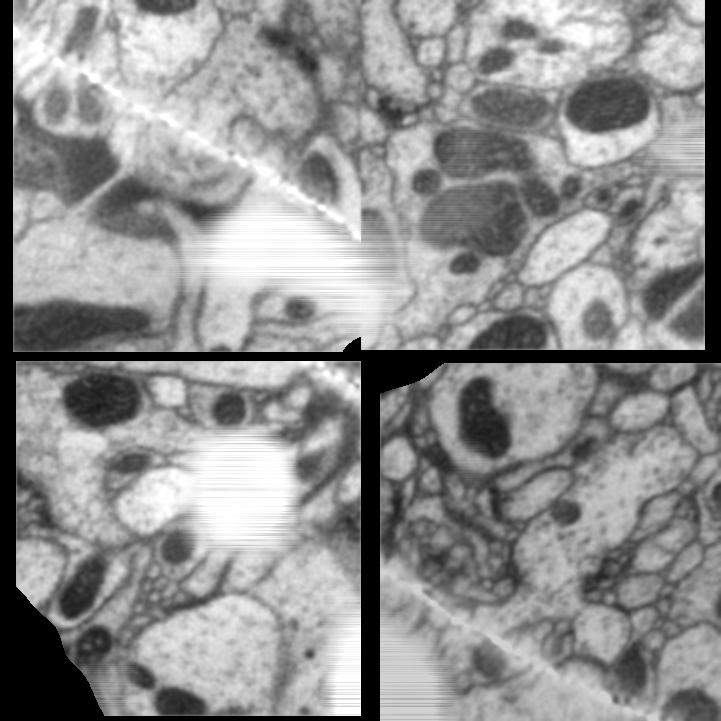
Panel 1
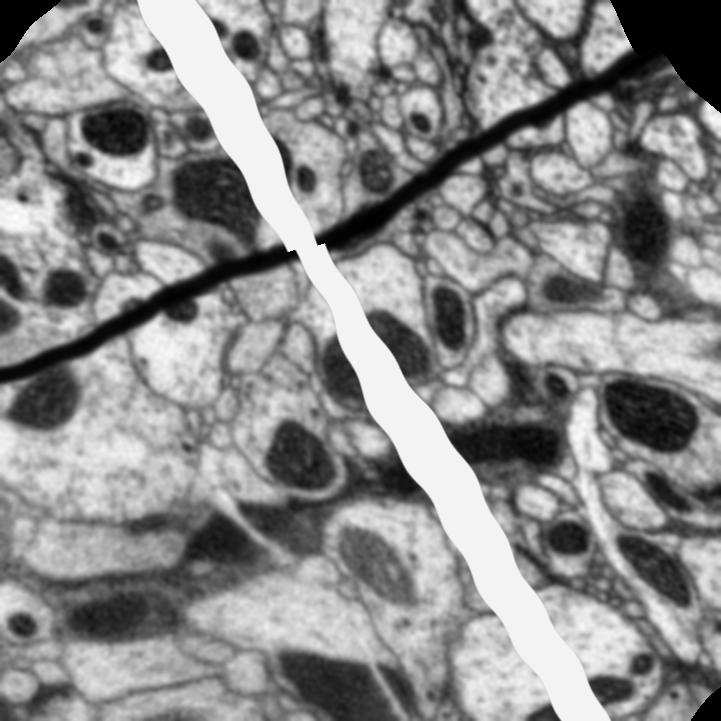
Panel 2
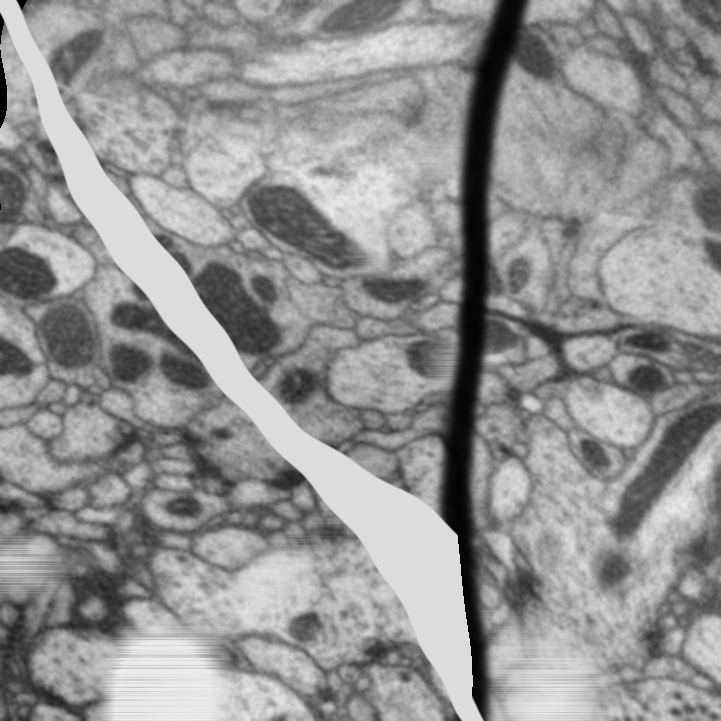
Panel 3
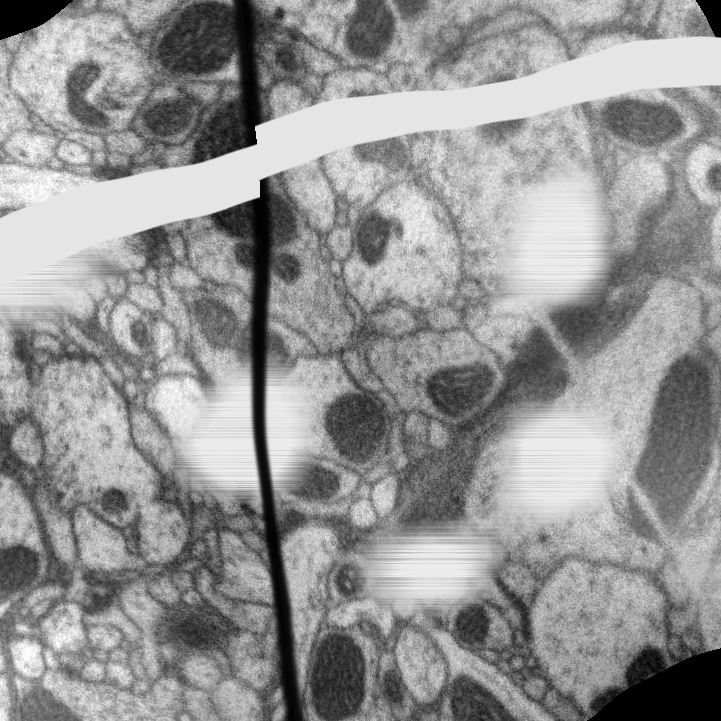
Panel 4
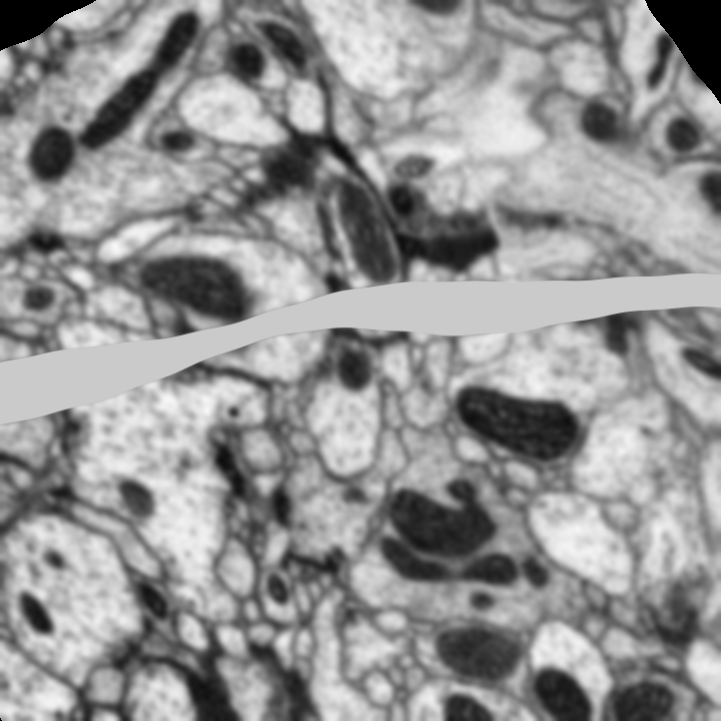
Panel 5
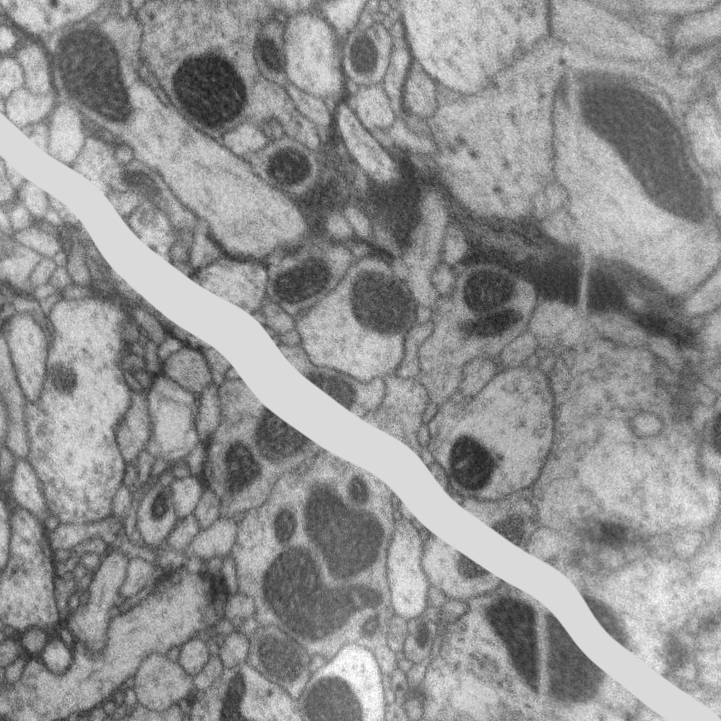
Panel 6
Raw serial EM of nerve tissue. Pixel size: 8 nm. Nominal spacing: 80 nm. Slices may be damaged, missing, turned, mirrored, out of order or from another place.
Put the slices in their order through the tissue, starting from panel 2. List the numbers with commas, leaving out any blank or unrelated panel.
2, 4, 6, 1, 3, 5

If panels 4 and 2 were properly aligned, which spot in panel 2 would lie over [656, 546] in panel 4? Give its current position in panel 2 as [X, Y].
[410, 708]

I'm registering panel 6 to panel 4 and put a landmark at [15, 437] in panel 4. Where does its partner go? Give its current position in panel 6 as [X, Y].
[7, 490]

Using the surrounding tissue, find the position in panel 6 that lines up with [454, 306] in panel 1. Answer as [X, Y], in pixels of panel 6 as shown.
[418, 437]

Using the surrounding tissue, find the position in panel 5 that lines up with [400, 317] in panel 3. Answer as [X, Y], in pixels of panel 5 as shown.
[397, 388]

